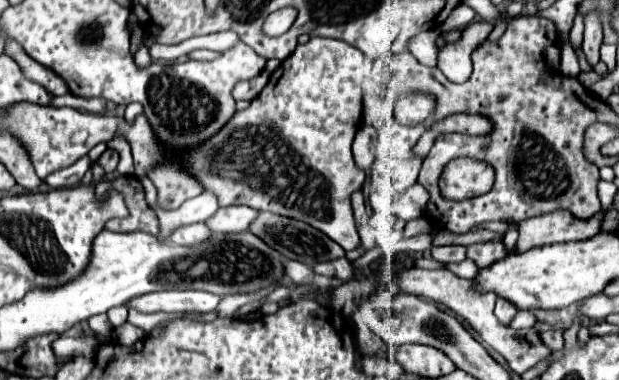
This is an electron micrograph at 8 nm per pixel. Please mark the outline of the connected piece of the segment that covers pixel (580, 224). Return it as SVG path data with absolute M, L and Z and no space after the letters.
M556 209L554 213L542 213L538 217L530 217L518 223L518 241L516 251L528 251L532 247L564 243L564 241L582 241L590 239L600 231L602 215L594 215L590 219L578 219L564 209Z

